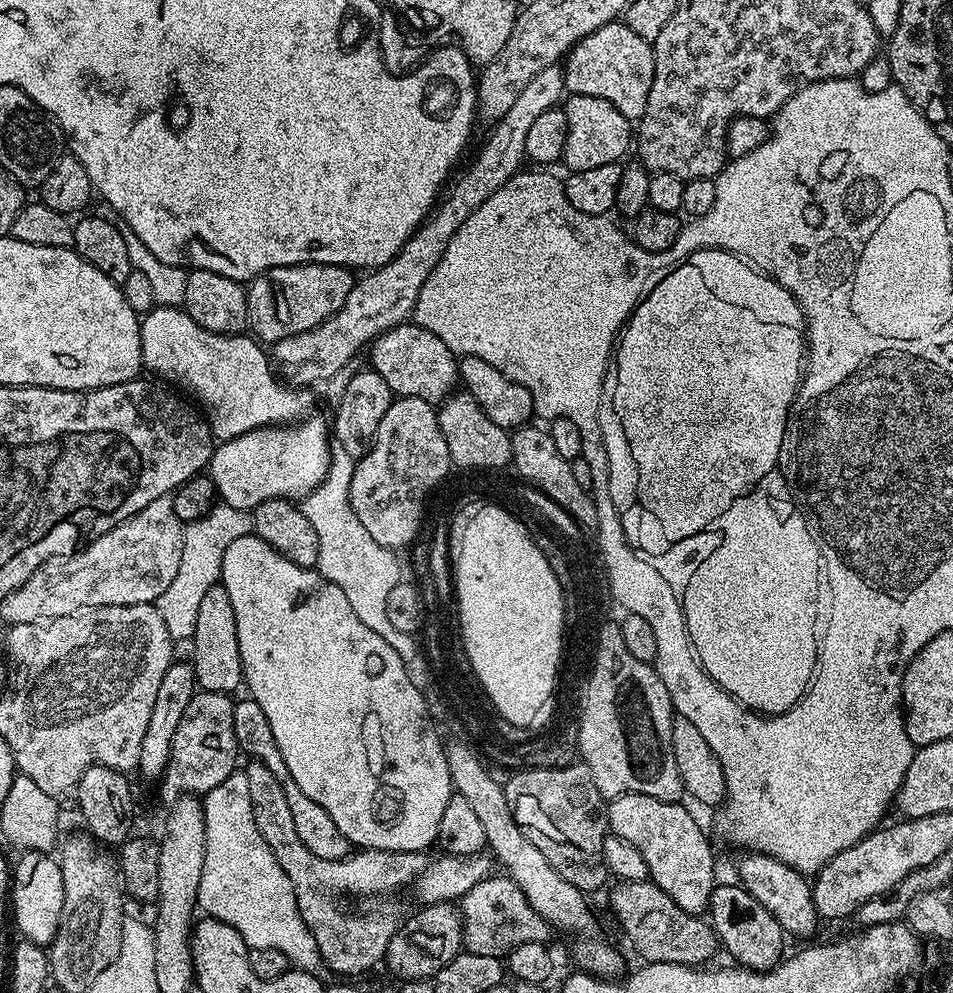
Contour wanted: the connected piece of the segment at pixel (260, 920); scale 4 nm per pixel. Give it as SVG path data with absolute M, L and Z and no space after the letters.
M237 770L214 790L204 793L206 822L206 858L202 866L202 882L196 899L205 917L221 920L243 938L248 948L278 950L286 954L289 965L302 972L319 973L322 968L318 942L302 920L294 886L286 878L286 870L278 866L278 858L266 846L258 826L254 826L254 806L250 806L250 790L246 774Z

